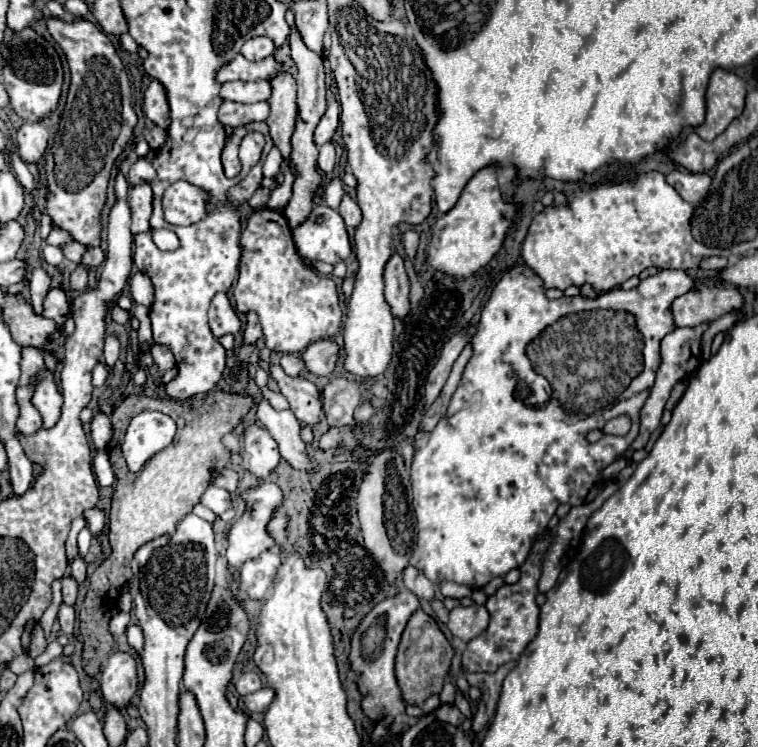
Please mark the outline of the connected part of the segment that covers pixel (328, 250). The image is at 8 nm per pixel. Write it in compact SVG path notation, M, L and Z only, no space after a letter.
M326 204L314 206L308 220L292 230L292 234L298 252L312 262L336 264L346 260L352 252L342 216Z

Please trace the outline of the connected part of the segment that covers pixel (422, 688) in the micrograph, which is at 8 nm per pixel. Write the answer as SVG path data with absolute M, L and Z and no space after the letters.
M418 608L406 624L406 630L400 640L398 656L396 656L396 678L402 690L404 702L422 706L428 696L438 694L442 690L452 658L454 658L454 648L438 628L436 620L430 618L422 608Z

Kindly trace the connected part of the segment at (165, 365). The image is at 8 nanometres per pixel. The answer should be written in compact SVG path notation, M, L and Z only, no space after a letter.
M154 344L154 346L152 346L152 356L154 356L156 366L158 366L162 372L174 368L174 354L170 352L170 348L160 346L160 344Z

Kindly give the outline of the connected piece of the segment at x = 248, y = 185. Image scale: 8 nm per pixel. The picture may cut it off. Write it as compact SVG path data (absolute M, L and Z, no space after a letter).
M262 152L262 158L256 164L256 168L252 168L244 180L240 180L234 188L230 188L228 194L230 194L230 198L232 198L234 204L242 204L244 200L250 200L252 198L252 194L256 192L256 188L262 182L262 164L264 164L264 160L266 160L266 156Z

